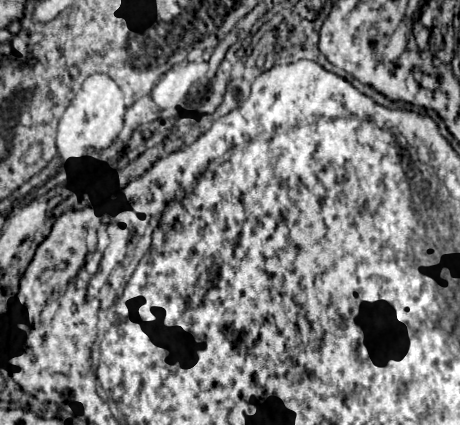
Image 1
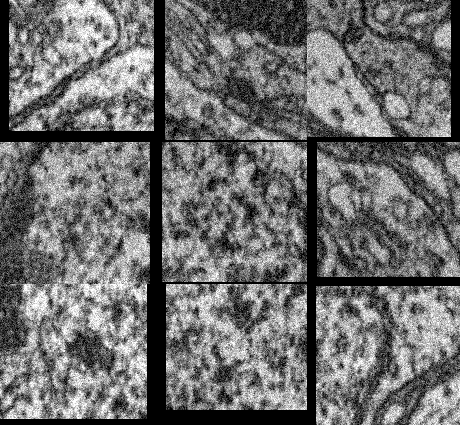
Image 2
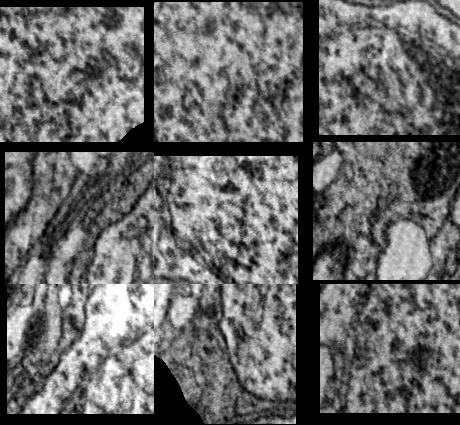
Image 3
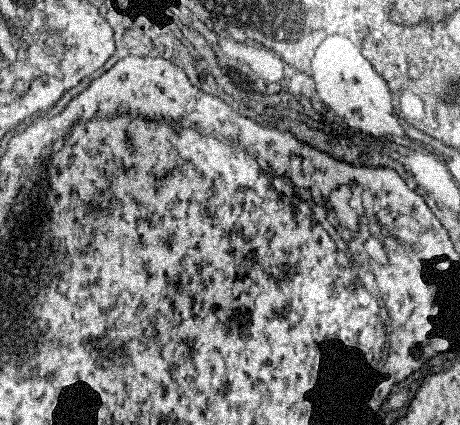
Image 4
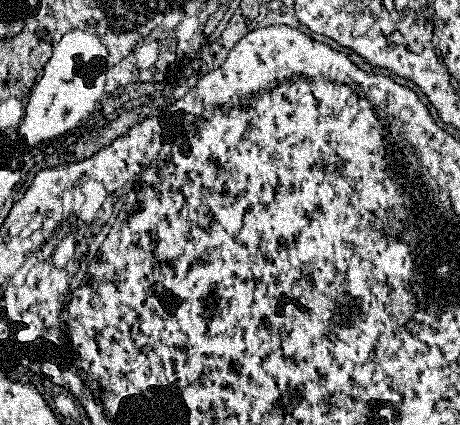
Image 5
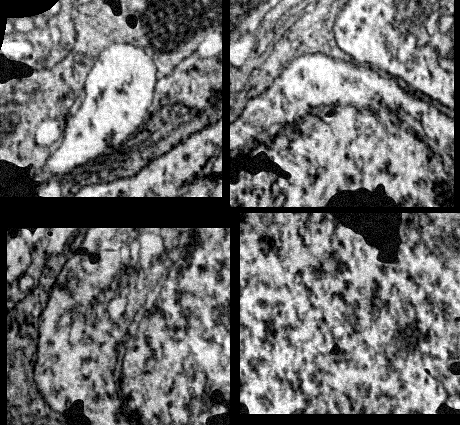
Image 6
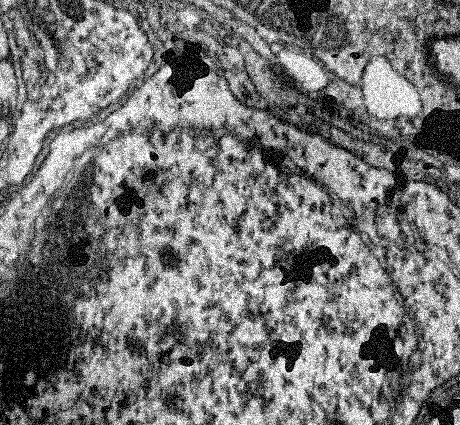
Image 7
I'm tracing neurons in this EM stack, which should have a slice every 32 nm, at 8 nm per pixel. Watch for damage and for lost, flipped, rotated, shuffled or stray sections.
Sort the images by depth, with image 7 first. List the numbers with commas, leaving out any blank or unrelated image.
7, 3, 1, 4, 5, 2, 6

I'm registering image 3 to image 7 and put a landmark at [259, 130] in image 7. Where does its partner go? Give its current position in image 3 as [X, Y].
[78, 367]

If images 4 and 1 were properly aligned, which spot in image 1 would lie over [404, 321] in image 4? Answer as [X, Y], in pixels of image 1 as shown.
[75, 364]

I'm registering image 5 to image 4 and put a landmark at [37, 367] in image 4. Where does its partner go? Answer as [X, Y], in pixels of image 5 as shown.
[417, 320]

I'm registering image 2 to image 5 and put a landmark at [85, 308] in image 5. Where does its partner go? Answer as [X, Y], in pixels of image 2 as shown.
[361, 317]

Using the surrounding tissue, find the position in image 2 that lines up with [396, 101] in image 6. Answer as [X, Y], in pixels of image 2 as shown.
[66, 103]

